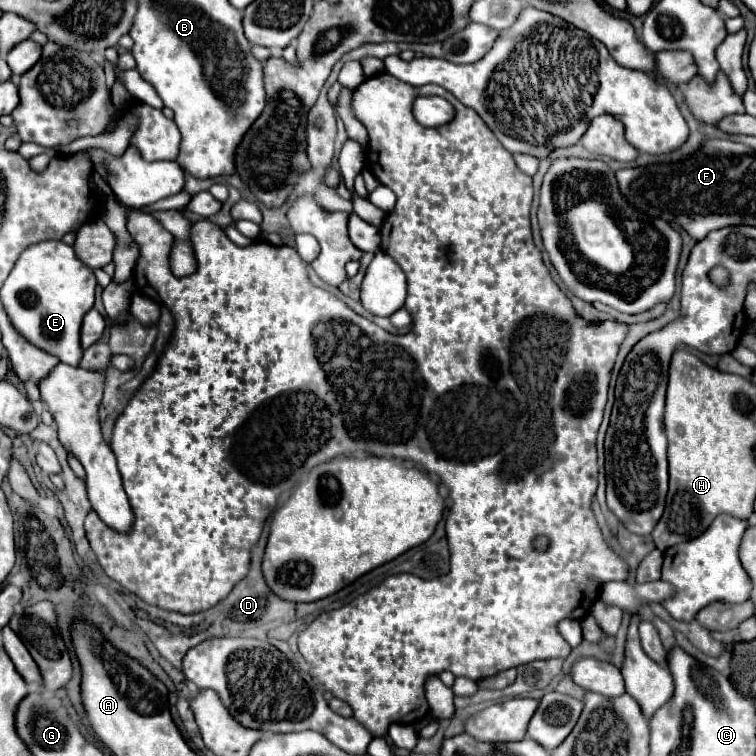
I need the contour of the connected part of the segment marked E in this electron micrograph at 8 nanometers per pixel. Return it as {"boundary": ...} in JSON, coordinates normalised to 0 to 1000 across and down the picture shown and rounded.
{"boundary":[[[54,319],[49,324],[38,324],[25,345],[20,348],[17,358],[12,361],[12,366],[7,369],[4,380],[1,380],[1,401],[4,409],[15,425],[15,430],[46,459],[57,462],[60,467],[75,472],[81,480],[89,483],[104,483],[107,472],[110,472],[110,462],[107,462],[107,425],[110,417],[123,406],[126,398],[126,364],[118,353],[112,353],[112,348],[107,348],[97,332],[94,324],[86,324],[83,319]]]}

